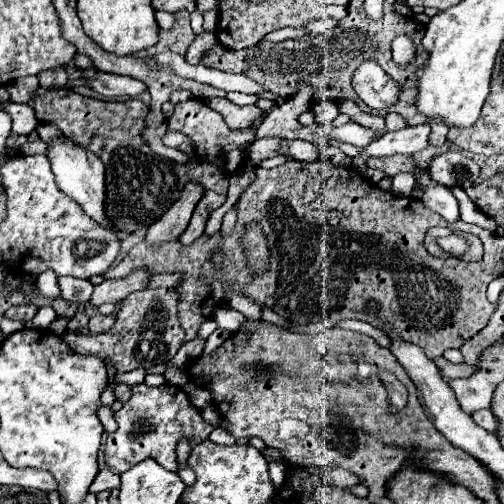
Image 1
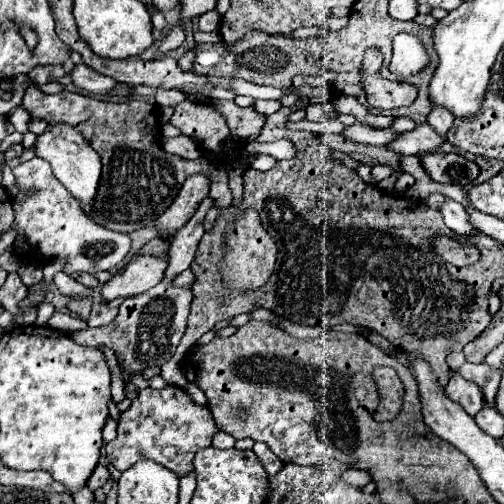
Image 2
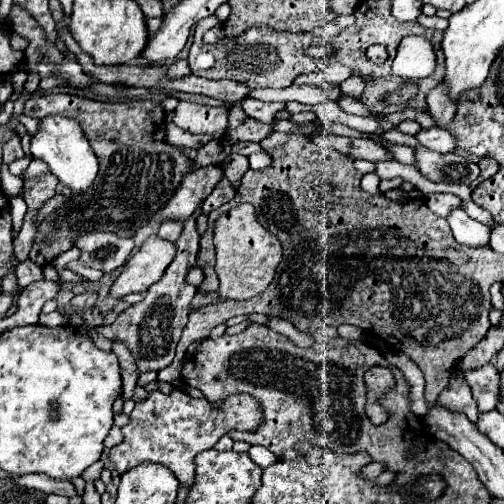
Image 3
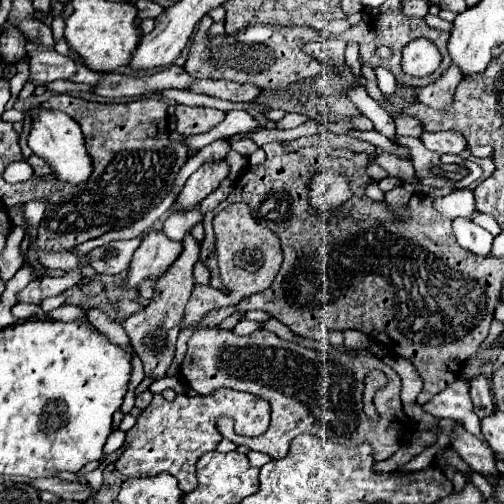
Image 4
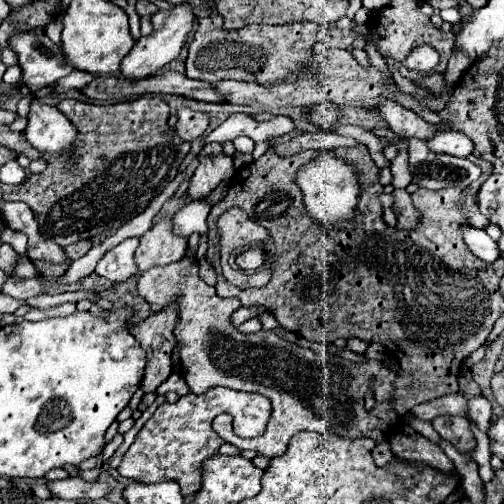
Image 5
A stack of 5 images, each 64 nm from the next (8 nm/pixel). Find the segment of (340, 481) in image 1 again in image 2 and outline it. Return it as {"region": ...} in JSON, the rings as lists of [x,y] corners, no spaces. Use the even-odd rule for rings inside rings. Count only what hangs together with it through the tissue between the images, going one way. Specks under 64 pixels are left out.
{"region":[[[356,468],[348,470],[348,474],[342,474],[342,476],[344,476],[344,482],[348,482],[350,486],[366,486],[372,480],[368,470],[356,470]]]}

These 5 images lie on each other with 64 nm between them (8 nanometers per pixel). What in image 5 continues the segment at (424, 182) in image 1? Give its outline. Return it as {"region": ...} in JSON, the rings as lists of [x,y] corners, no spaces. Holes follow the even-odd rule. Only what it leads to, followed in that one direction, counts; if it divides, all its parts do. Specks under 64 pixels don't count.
{"region":[[[470,226],[464,230],[464,240],[472,250],[472,254],[476,254],[486,264],[494,264],[500,258],[498,244],[484,230],[476,230],[474,226]]]}

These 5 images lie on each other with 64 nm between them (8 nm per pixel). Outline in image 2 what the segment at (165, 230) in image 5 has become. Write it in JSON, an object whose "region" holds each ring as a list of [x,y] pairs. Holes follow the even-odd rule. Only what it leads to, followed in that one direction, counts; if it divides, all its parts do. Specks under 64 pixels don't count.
{"region":[[[138,254],[132,262],[124,266],[120,274],[116,274],[112,280],[106,282],[102,290],[104,300],[128,298],[150,290],[164,278],[166,266],[168,266],[168,254],[164,256]]]}

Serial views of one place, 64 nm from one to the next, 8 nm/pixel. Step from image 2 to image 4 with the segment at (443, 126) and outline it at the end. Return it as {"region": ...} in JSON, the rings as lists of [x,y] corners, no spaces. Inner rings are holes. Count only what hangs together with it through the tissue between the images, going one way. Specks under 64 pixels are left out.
{"region":[[[450,64],[446,68],[446,72],[434,84],[416,88],[416,98],[418,98],[418,102],[422,102],[430,108],[448,110],[452,106],[452,96],[454,96],[456,86],[460,84],[460,80],[462,80],[460,68],[456,68],[456,64]]]}

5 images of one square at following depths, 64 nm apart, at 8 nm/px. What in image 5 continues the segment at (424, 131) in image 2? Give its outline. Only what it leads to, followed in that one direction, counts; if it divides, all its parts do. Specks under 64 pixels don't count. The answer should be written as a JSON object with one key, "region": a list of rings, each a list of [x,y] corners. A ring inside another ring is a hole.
{"region":[[[448,130],[448,132],[440,132],[436,138],[428,140],[430,150],[434,152],[444,152],[450,156],[458,156],[458,158],[468,158],[474,150],[474,144],[468,136],[464,136],[462,132],[456,130]]]}

